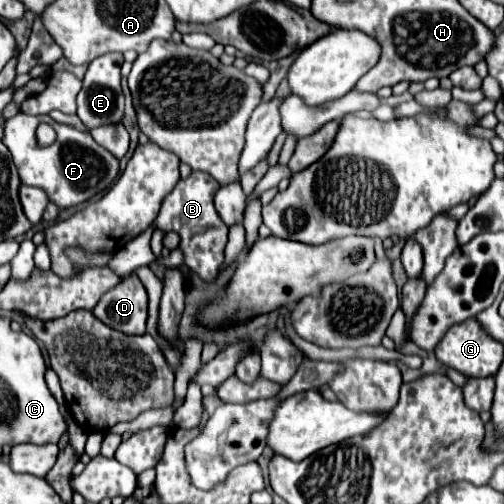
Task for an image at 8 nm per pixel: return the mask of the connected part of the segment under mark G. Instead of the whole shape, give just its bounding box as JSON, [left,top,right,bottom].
[435,319,503,377]

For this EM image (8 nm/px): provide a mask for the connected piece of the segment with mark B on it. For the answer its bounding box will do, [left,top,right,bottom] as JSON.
[153,171,227,281]

